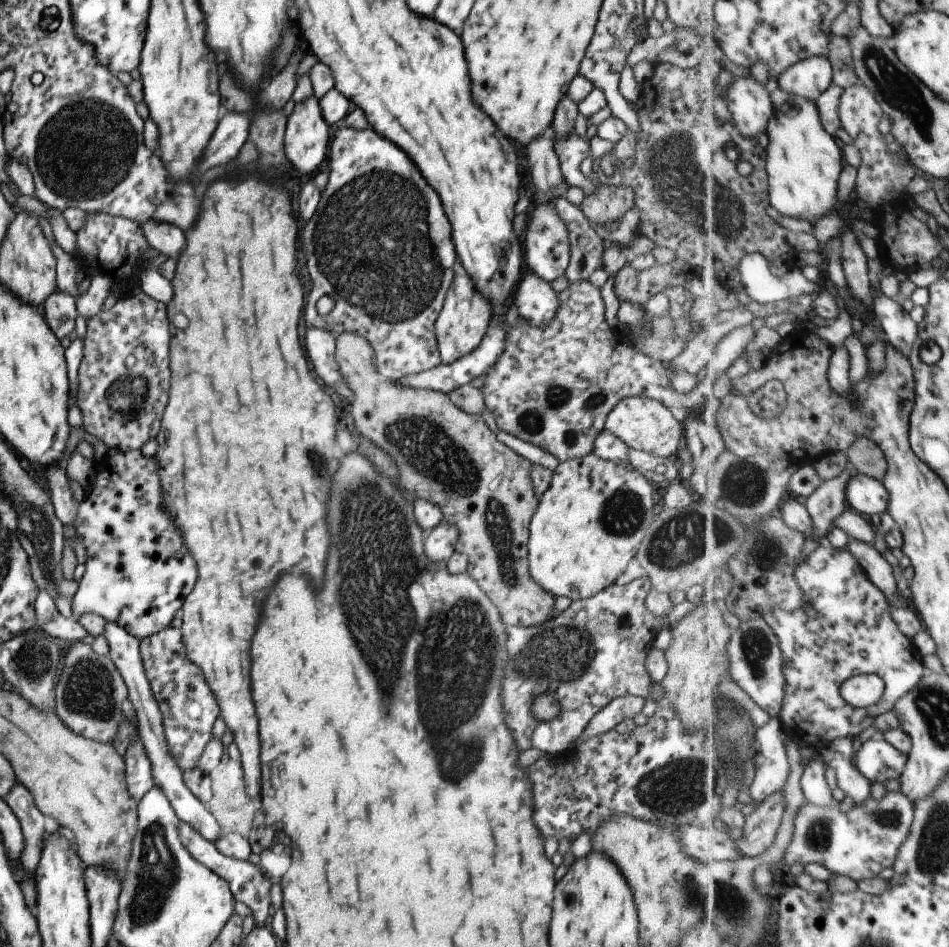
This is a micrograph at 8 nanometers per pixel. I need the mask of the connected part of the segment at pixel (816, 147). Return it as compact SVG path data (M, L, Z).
M781 86L772 95L777 114L773 116L768 128L771 140L767 162L771 182L771 205L784 215L792 218L802 216L802 219L814 223L820 216L829 215L838 204L840 179L845 171L843 146L838 138L825 127L817 101L790 94Z

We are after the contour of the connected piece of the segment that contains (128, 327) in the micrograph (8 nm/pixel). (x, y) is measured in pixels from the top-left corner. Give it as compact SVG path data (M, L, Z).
M136 289L136 294L118 298L110 310L102 310L86 320L83 357L78 369L77 405L82 413L83 428L110 449L137 451L160 432L164 408L168 404L170 368L168 340L170 320L167 306Z

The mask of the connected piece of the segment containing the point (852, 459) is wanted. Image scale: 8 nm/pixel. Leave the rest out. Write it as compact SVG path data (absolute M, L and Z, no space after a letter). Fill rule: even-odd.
M860 437L848 452L849 462L860 473L884 481L889 471L885 450L870 437Z

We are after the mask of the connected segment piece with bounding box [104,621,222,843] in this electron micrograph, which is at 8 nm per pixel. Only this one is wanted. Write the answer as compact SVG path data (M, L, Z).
M108 621L105 626L106 640L109 644L109 657L117 666L120 674L123 676L128 692L127 698L135 710L137 717L137 734L142 741L145 755L151 764L153 783L156 787L160 787L168 800L171 802L172 808L178 816L179 820L188 823L202 838L215 843L217 838L222 836L218 821L208 812L205 803L198 800L186 786L183 779L183 772L178 766L176 759L170 754L167 747L167 740L163 729L163 718L157 703L153 697L153 692L148 682L141 652L139 649L139 640L129 635L126 630L118 626L117 622Z

